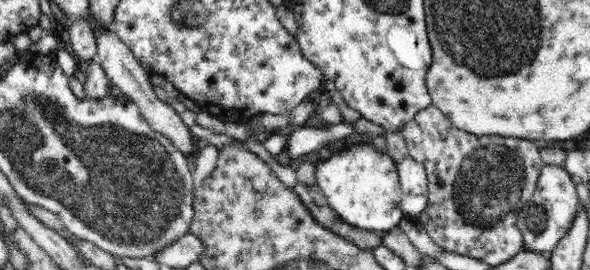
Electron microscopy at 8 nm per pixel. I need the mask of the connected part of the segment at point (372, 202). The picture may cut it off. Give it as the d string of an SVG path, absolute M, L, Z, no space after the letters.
M358 143L342 151L332 150L316 163L317 186L329 206L345 222L376 232L386 232L397 226L404 217L400 199L402 189L397 163L388 153L375 150L373 144Z

